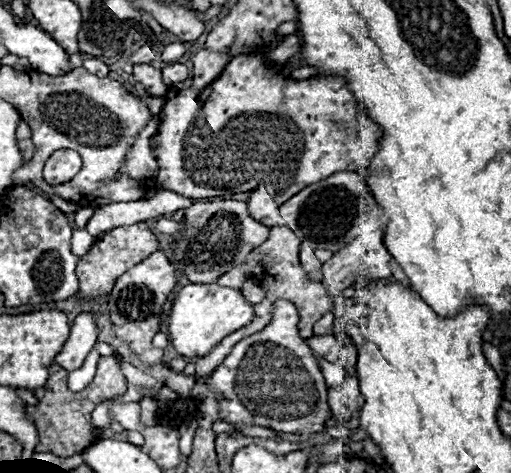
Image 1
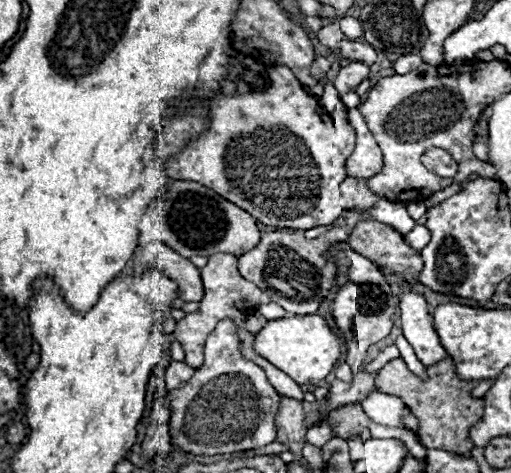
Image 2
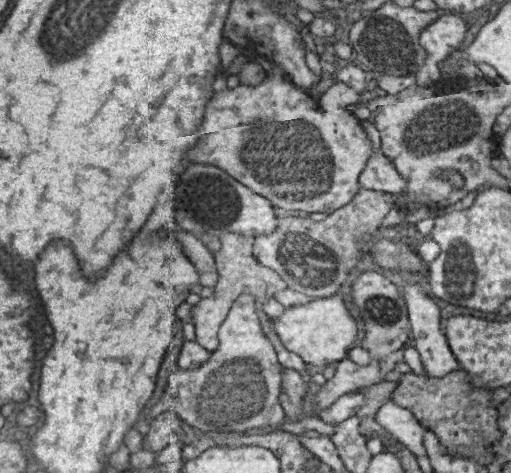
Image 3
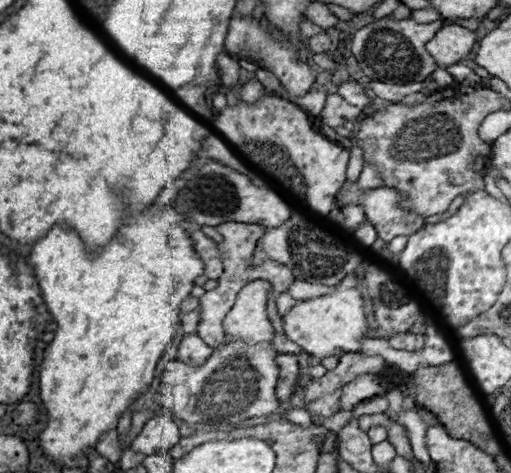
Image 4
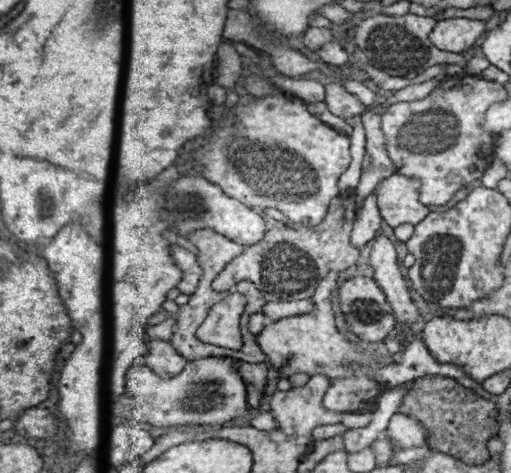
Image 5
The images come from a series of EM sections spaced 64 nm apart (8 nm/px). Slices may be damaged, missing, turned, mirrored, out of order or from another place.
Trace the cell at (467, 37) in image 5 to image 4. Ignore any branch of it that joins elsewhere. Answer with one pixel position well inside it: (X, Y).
(452, 44)

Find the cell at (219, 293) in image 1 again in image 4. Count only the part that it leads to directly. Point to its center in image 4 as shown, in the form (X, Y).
(329, 326)

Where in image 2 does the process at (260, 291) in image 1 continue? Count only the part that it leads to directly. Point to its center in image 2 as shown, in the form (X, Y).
(255, 322)

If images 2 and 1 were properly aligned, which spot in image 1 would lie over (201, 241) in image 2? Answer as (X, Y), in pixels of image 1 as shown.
(319, 236)

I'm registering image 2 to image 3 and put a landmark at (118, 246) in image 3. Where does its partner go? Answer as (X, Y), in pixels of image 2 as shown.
(107, 265)

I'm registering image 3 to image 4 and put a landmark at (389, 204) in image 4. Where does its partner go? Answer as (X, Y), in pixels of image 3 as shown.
(412, 190)

